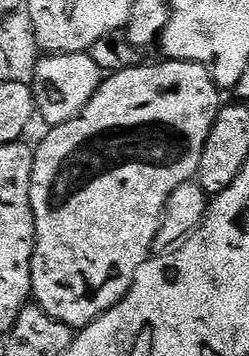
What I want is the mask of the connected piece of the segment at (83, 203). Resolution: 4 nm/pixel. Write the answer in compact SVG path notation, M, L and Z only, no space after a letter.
M165 60L161 64L142 63L136 68L128 68L122 72L106 75L102 79L99 90L83 106L83 110L75 118L53 126L47 138L35 148L33 153L33 169L31 170L31 210L35 218L37 241L33 247L31 262L32 299L40 304L51 318L63 322L68 328L80 330L95 318L99 318L107 310L111 310L127 294L133 285L139 266L148 260L153 252L155 234L161 225L161 215L165 209L167 198L171 198L171 190L175 186L183 186L183 182L194 179L197 167L203 158L203 146L217 120L219 110L223 107L222 89L211 78L211 74L202 64L192 64L186 60Z

